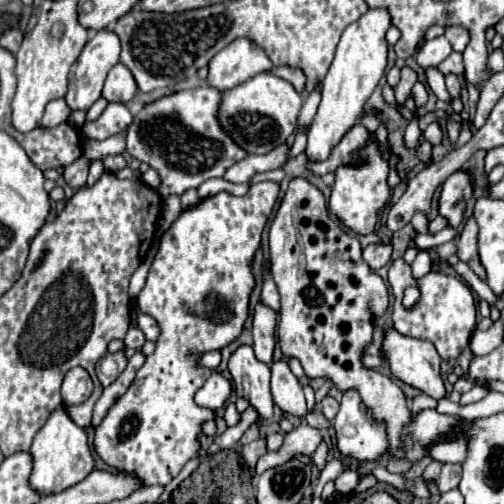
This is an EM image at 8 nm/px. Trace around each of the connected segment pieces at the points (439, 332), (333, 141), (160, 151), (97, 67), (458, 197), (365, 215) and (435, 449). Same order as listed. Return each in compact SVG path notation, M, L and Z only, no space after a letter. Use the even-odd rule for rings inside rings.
M395 259L389 267L389 285L395 295L395 305L393 305L393 329L399 331L401 335L407 337L423 337L431 341L445 361L455 361L461 351L469 345L471 333L477 327L477 303L473 297L473 291L465 281L459 281L451 275L445 273L435 273L429 271L425 277L415 279L411 265L405 263L403 259ZM407 287L417 287L419 289L419 299L413 307L405 307L403 301L403 291Z
M369 9L355 23L351 23L337 45L335 59L329 67L329 73L323 79L323 99L319 103L317 115L309 127L309 141L305 155L313 161L323 161L329 157L331 149L341 141L341 137L357 123L363 113L363 105L379 85L385 67L387 67L387 41L385 33L391 27L391 15L387 11Z
M207 85L189 91L175 91L145 103L133 117L133 123L127 127L125 151L159 173L161 185L157 191L163 199L171 195L181 197L187 189L195 189L211 177L223 177L233 163L247 157L247 153L219 127L219 101L221 93Z
M109 29L97 31L95 37L87 41L87 45L83 47L83 51L81 51L81 55L77 59L77 65L73 65L71 71L69 71L69 91L65 95L65 101L73 111L89 109L101 97L107 73L119 61L119 51L121 51L119 37Z
M459 169L455 171L441 189L439 197L439 213L449 219L449 225L459 227L465 215L467 201L473 195L473 175L471 171Z
M371 133L369 143L355 151L355 163L347 163L335 171L335 185L329 199L329 211L337 215L355 233L359 235L371 233L375 229L379 211L391 197L391 187L387 185L387 177L389 177L389 163L387 159L383 159L375 133Z
M455 435L455 439L443 439L443 443L431 443L427 447L427 457L439 459L439 463L463 463L467 459L467 439Z

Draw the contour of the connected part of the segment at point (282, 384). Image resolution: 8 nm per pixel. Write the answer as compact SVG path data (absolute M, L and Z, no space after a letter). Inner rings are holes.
M285 361L271 363L271 393L275 405L279 405L285 413L301 419L307 415L303 385L297 381Z

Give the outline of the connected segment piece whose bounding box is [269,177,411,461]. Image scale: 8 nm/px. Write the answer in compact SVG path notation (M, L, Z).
M291 179L289 189L281 201L281 207L275 215L275 221L269 229L269 249L271 249L271 275L277 283L281 295L281 311L279 311L279 345L287 359L299 359L305 375L309 379L329 379L335 389L345 393L349 389L359 391L363 405L373 413L375 421L385 423L387 427L387 443L389 455L397 461L403 459L403 451L411 447L411 439L403 435L403 427L407 427L407 419L411 419L411 411L407 407L403 391L385 375L367 369L363 365L363 349L371 345L375 321L389 307L389 291L385 281L371 271L371 267L361 257L361 243L357 237L351 237L341 229L337 221L327 213L327 201L323 193L311 185L307 179Z

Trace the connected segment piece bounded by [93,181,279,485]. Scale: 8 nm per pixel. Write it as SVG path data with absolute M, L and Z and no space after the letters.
M273 181L255 183L241 197L221 191L213 197L201 199L189 209L183 209L169 231L163 233L145 287L137 295L139 309L159 323L161 333L155 353L145 359L127 393L115 401L95 431L95 451L107 465L117 467L119 471L135 473L145 481L145 485L167 485L173 477L179 475L189 459L197 457L197 435L201 433L201 423L213 419L213 411L201 409L193 401L195 391L212 372L208 368L199 367L199 357L207 351L219 351L227 347L243 331L243 325L249 317L249 297L255 289L251 263L261 245L261 233L267 225L273 205L277 203L277 197L279 185Z

